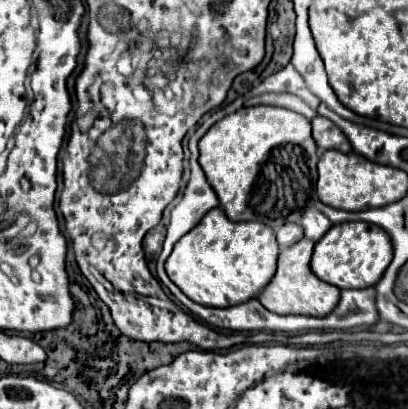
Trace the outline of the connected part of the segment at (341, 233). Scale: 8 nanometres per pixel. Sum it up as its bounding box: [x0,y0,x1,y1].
[312,222,392,288]

